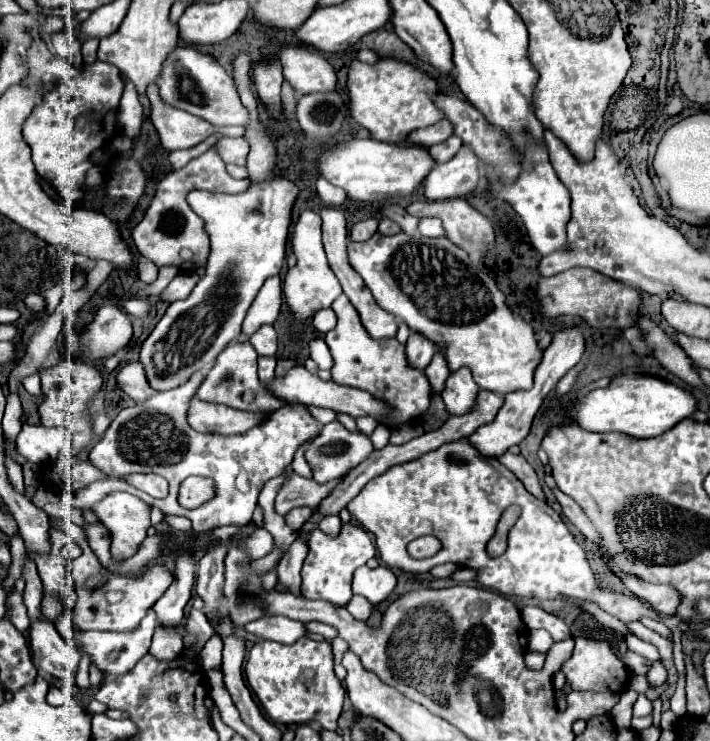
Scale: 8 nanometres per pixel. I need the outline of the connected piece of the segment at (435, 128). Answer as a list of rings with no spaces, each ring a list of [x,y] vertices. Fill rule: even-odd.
[[[440,120],[440,122],[436,122],[436,124],[428,126],[428,128],[414,130],[414,132],[410,134],[410,140],[412,140],[412,144],[434,146],[434,144],[438,144],[438,142],[442,142],[442,140],[450,138],[450,136],[454,136],[454,130],[452,130],[450,122]]]

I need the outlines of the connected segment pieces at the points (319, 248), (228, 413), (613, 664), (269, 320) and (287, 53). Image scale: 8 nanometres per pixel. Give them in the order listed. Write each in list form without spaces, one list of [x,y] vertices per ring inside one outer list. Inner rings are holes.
[[[306,210],[296,226],[294,226],[294,238],[292,238],[292,250],[296,254],[296,266],[290,268],[286,272],[286,278],[284,278],[284,296],[286,296],[286,302],[290,306],[290,312],[294,316],[294,336],[300,334],[302,330],[302,324],[306,318],[314,316],[314,312],[318,312],[320,308],[328,308],[340,294],[342,294],[342,288],[340,288],[340,282],[338,278],[334,276],[334,272],[330,270],[328,266],[328,260],[326,260],[326,252],[324,252],[324,246],[322,246],[322,230],[320,230],[320,216],[314,214],[312,210]]]
[[[196,396],[190,400],[188,422],[194,430],[200,432],[218,432],[218,434],[242,434],[252,426],[258,426],[266,418],[264,412],[242,412],[220,404],[202,402]]]
[[[584,636],[574,638],[576,646],[572,652],[572,658],[562,666],[562,672],[566,674],[566,680],[572,690],[594,690],[594,692],[614,692],[624,694],[628,690],[630,682],[630,670],[624,662],[620,662],[606,642],[588,640]]]
[[[268,278],[268,282],[260,288],[258,296],[254,298],[254,304],[250,306],[244,324],[242,324],[242,332],[246,336],[252,336],[260,326],[264,324],[274,324],[278,320],[280,314],[280,306],[282,306],[282,288],[280,288],[280,278]]]
[[[286,46],[280,56],[284,78],[298,94],[314,94],[336,88],[336,74],[322,52],[308,46]]]

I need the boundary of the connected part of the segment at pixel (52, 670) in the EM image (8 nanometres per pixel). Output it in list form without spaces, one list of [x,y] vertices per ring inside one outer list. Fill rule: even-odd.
[[[30,622],[30,650],[36,666],[42,672],[60,678],[66,684],[72,684],[78,670],[80,654],[60,636],[52,622]]]

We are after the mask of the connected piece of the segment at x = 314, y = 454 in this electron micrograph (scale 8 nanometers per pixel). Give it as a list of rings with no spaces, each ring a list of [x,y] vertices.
[[[330,422],[322,428],[322,432],[308,444],[306,448],[306,462],[310,464],[312,468],[312,478],[314,482],[318,484],[326,484],[330,480],[336,480],[336,478],[342,478],[346,476],[354,466],[358,466],[362,460],[366,460],[370,454],[372,454],[372,442],[366,434],[352,434],[348,432],[340,422]]]

